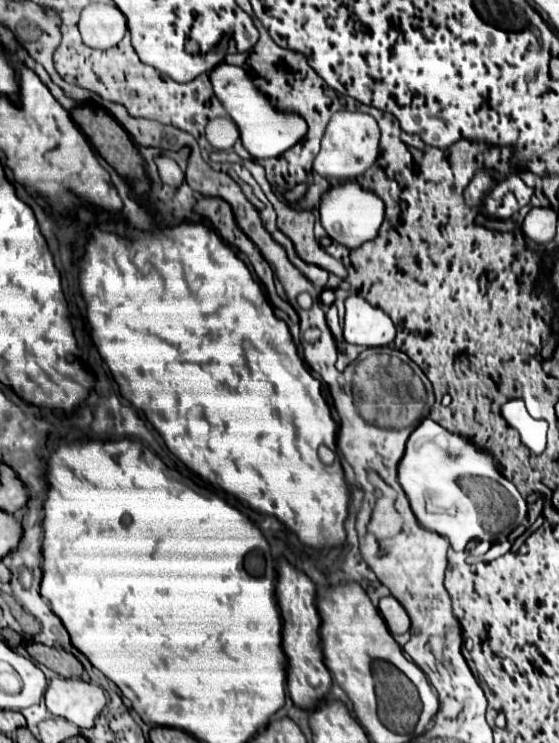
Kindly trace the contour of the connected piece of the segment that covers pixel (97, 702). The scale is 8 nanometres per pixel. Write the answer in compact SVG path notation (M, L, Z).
M54 677L46 691L46 707L52 715L64 717L78 727L92 727L106 705L106 693L82 679Z

